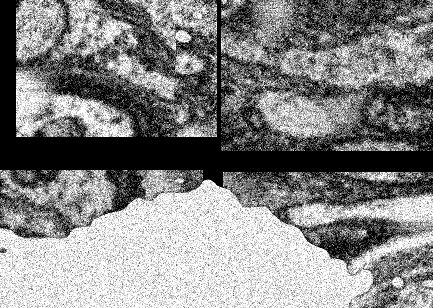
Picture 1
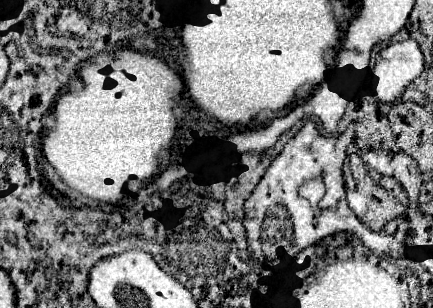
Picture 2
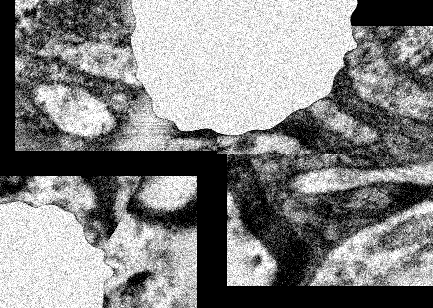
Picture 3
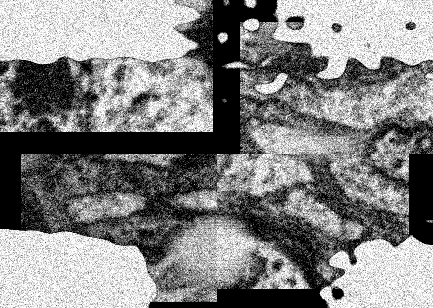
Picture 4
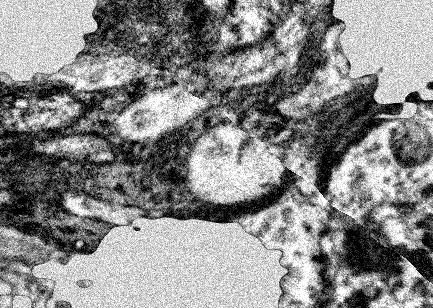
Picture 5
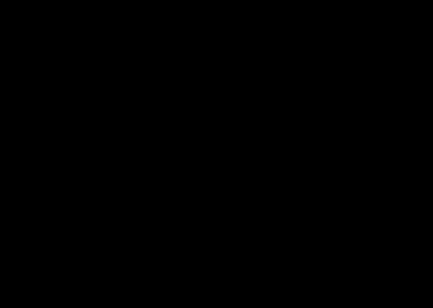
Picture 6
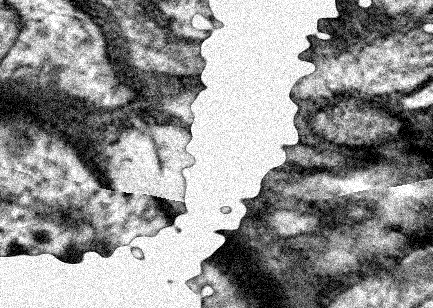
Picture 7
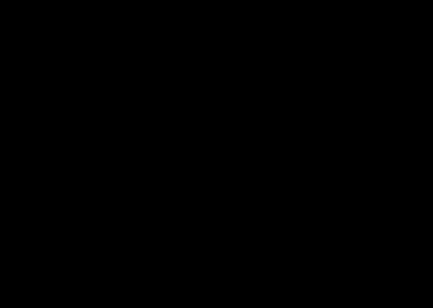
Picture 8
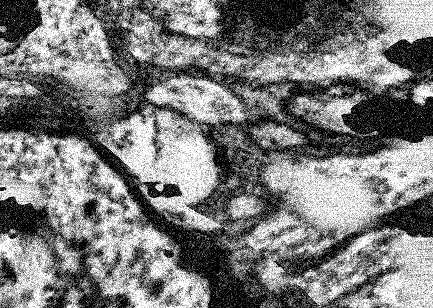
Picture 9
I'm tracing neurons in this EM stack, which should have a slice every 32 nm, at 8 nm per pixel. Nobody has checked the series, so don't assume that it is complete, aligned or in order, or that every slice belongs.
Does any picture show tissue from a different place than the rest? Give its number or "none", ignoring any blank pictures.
2

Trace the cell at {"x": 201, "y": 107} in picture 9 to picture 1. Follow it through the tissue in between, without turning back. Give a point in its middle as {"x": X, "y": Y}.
{"x": 290, "y": 114}

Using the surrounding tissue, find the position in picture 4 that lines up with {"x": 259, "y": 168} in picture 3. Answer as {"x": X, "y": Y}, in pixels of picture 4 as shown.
{"x": 40, "y": 195}

